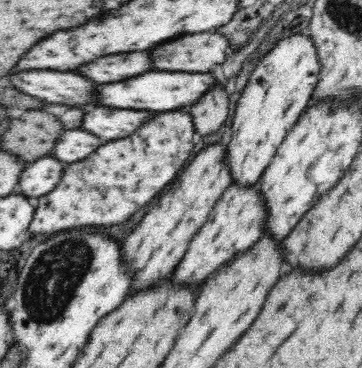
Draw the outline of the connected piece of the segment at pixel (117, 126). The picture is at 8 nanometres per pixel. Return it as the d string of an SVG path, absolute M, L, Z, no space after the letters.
M93 108L83 116L81 128L105 138L105 140L119 140L131 136L151 112L137 112L137 110L111 110L111 108Z

